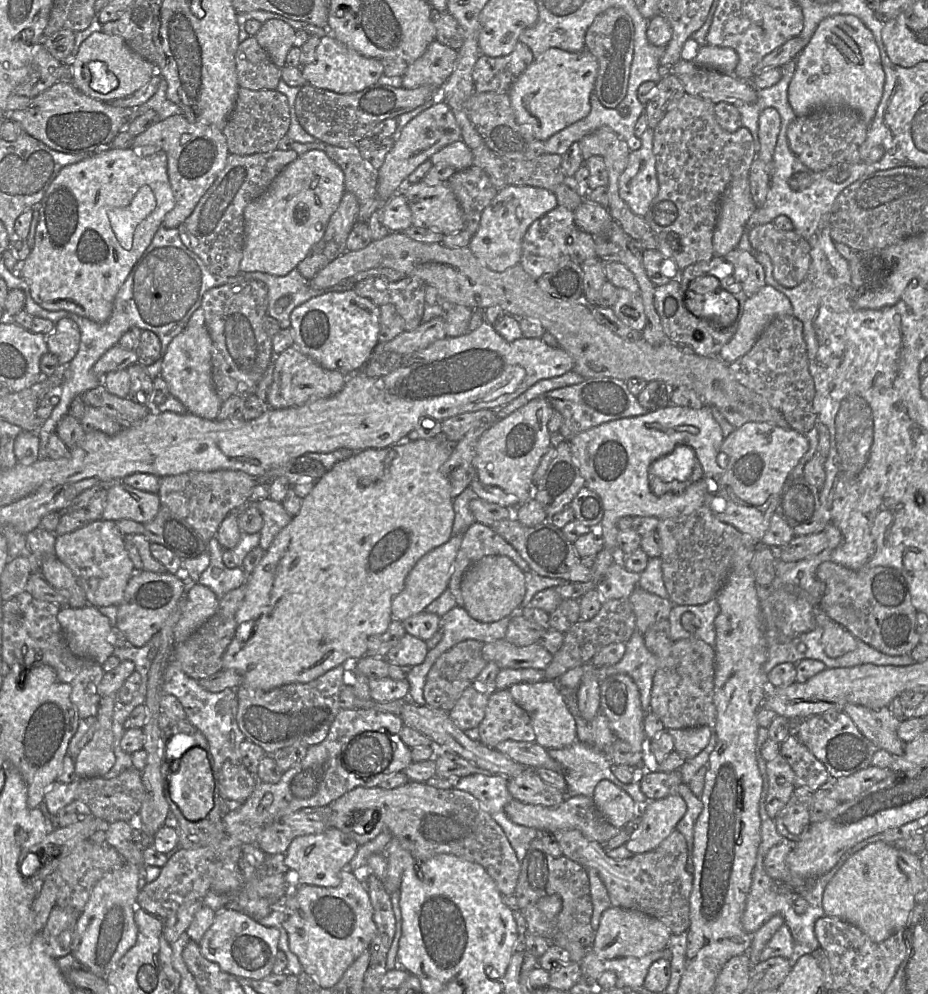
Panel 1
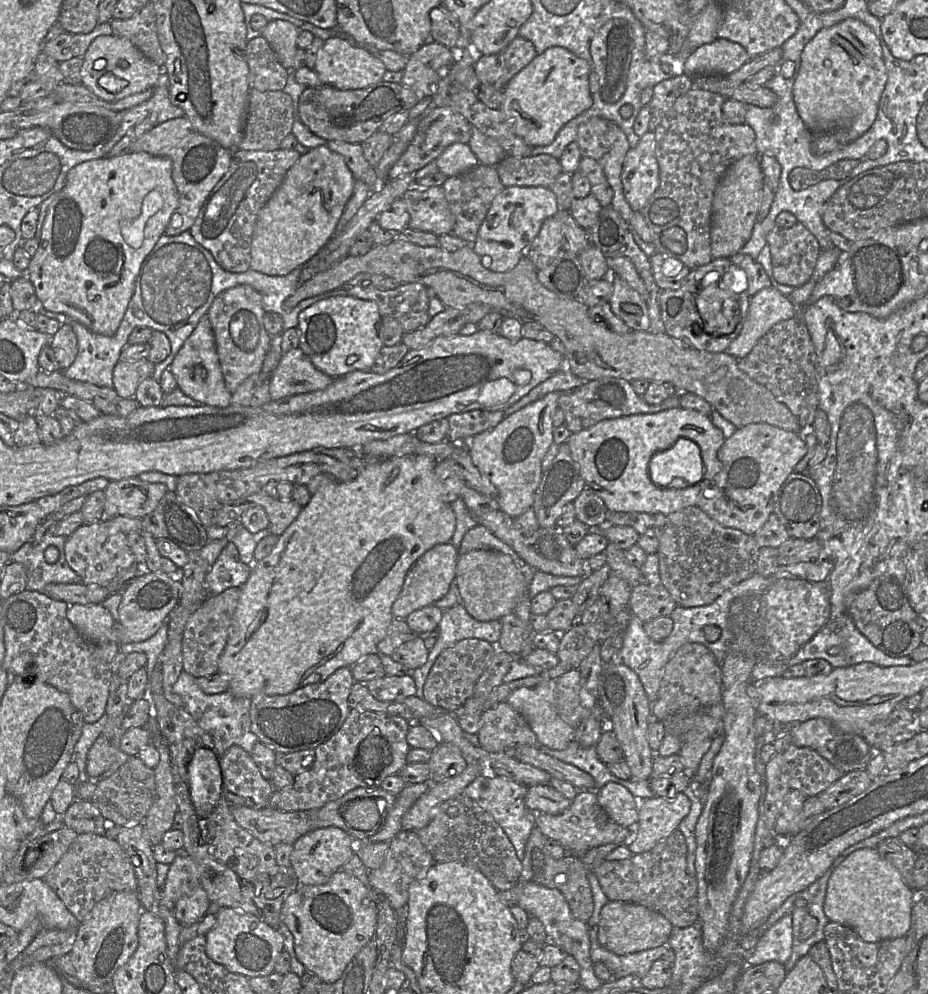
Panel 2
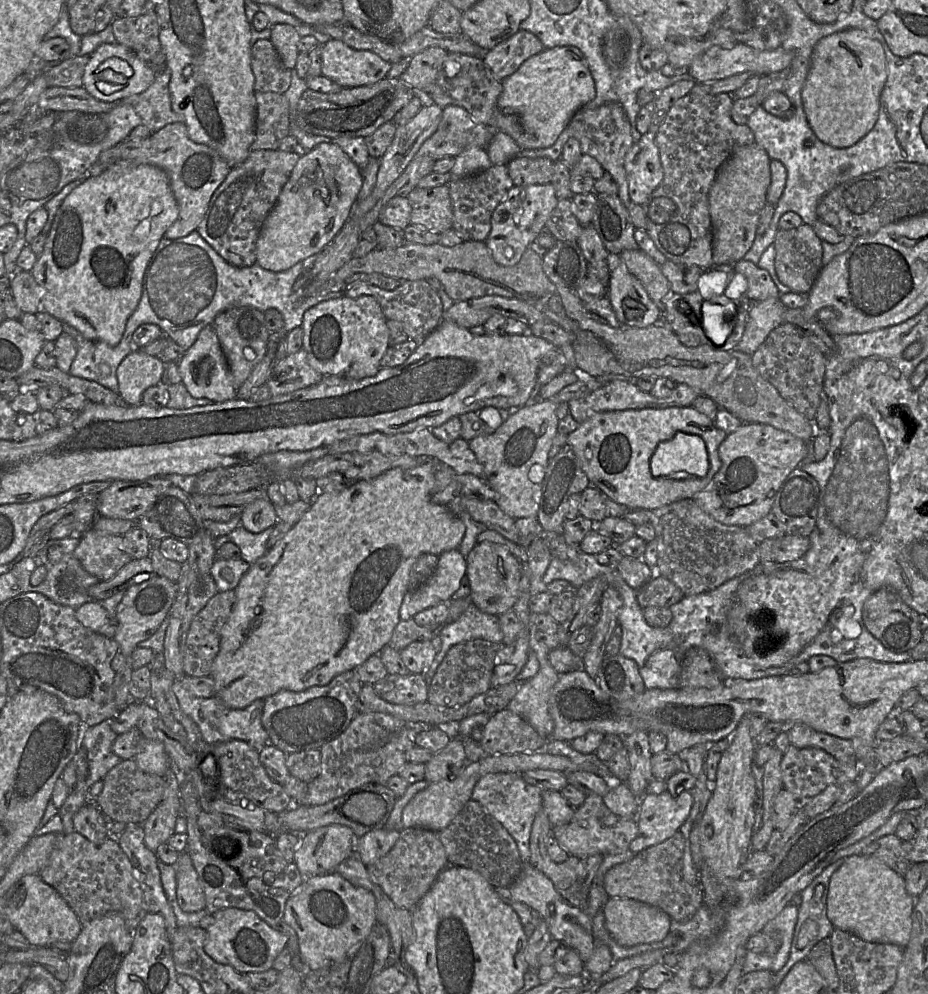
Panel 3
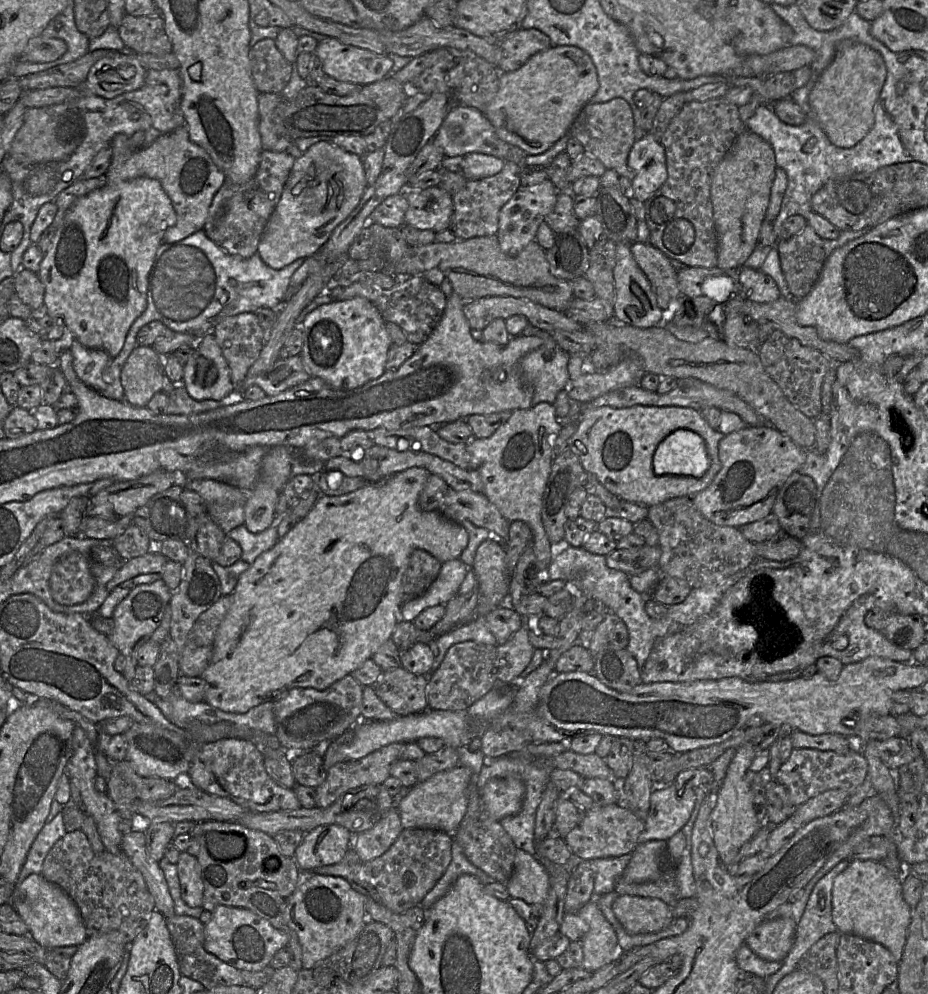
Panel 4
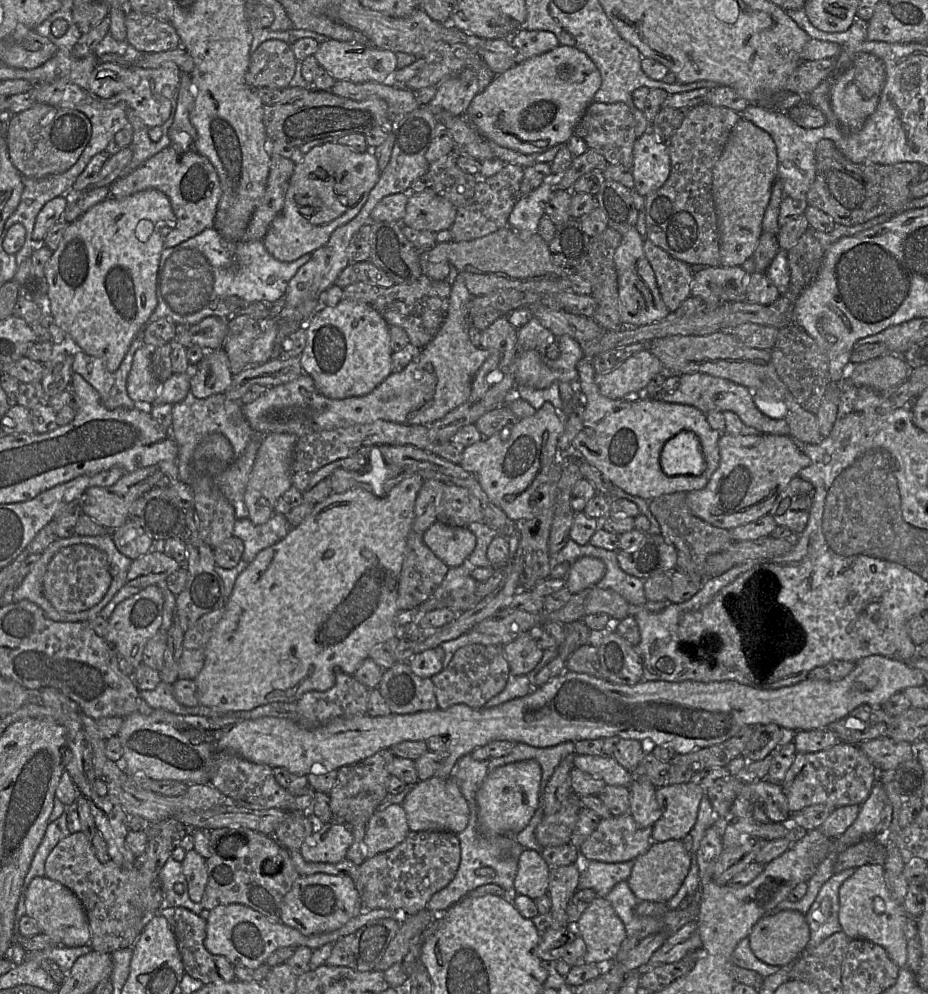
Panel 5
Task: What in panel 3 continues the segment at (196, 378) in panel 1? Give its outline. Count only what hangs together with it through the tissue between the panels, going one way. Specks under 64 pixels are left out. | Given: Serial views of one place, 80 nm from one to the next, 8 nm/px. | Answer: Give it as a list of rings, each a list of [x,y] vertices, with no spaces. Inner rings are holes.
[[[212,326],[204,327],[193,345],[188,348],[178,361],[181,383],[194,398],[207,398],[213,403],[225,402],[236,398],[227,360],[222,352],[219,340]]]

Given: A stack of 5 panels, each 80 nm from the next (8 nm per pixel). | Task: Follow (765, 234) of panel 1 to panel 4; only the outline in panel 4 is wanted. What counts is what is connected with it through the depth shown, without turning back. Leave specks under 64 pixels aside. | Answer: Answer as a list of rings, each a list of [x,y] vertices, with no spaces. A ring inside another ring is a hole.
[[[807,224],[798,234],[788,239],[778,240],[775,246],[789,292],[793,299],[801,299],[813,288],[825,263],[823,239],[816,234],[811,225]]]

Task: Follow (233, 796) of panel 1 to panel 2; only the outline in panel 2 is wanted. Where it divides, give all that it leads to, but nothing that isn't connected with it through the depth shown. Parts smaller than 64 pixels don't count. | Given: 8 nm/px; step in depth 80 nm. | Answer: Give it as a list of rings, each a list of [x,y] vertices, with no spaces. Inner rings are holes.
[[[232,745],[222,756],[218,756],[218,758],[223,778],[222,792],[226,790],[245,798],[246,807],[252,809],[267,808],[275,788],[270,781],[262,776],[251,754],[238,745]]]

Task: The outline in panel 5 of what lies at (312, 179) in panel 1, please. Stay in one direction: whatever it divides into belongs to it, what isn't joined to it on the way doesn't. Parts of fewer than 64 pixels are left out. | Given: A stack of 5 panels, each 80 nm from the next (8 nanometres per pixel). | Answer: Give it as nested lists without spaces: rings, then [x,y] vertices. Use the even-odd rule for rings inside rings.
[[[338,143],[312,148],[295,166],[284,206],[263,238],[268,253],[281,262],[293,262],[325,245],[336,228],[359,213],[380,173],[370,149],[358,153]]]

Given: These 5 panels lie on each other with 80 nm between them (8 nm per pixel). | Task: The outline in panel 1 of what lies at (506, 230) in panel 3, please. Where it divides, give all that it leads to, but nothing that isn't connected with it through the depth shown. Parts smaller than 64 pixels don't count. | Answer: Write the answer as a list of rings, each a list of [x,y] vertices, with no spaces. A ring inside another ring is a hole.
[[[507,185],[501,189],[491,203],[483,210],[479,227],[471,237],[468,248],[490,270],[503,272],[520,262],[522,240],[530,225],[558,206],[554,192],[540,187]]]

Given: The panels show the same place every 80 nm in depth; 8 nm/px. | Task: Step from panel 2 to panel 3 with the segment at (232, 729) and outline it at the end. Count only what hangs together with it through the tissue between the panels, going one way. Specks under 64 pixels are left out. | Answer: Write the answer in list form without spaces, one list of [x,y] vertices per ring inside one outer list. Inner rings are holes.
[[[176,680],[171,689],[181,710],[197,724],[207,743],[215,744],[238,739],[256,749],[270,744],[269,736],[261,723],[264,700],[255,700],[244,709],[229,709],[217,697],[198,698],[193,696],[184,689],[180,680]]]

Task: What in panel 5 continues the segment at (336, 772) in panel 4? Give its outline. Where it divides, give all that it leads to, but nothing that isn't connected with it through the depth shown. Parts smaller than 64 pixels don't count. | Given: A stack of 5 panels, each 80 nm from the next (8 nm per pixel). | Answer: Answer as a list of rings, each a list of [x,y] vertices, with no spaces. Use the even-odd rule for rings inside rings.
[[[383,749],[369,758],[358,762],[353,765],[342,766],[337,772],[337,780],[329,795],[329,807],[334,817],[332,822],[342,822],[347,825],[354,837],[354,842],[347,851],[346,859],[352,861],[358,866],[366,860],[364,856],[364,844],[363,838],[365,836],[367,824],[356,823],[356,815],[349,808],[349,800],[356,797],[361,792],[367,792],[373,794],[380,800],[381,804],[386,804],[386,798],[388,797],[387,787],[390,779],[390,774],[387,771],[388,763],[394,758],[394,754],[389,749]]]

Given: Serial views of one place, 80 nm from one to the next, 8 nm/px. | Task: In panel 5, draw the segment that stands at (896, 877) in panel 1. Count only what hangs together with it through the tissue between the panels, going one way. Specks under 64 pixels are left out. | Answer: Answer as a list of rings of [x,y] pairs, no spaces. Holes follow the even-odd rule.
[[[865,864],[856,868],[839,889],[838,920],[842,931],[850,939],[864,939],[882,946],[899,969],[906,967],[907,963],[904,929],[908,917],[903,905],[890,894],[884,881],[882,865]]]

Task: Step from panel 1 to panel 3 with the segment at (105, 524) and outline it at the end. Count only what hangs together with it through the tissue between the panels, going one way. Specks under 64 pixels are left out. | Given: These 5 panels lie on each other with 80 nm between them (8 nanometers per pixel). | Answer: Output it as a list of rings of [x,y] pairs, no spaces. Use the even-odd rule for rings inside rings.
[[[90,528],[74,550],[83,569],[100,582],[110,580],[132,558],[123,550],[122,536],[100,534]]]

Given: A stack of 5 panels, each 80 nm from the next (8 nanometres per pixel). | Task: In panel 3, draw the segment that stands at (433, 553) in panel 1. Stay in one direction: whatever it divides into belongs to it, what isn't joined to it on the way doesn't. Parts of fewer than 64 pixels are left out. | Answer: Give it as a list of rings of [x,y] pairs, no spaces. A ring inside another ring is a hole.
[[[458,549],[440,554],[434,573],[423,584],[404,595],[399,609],[400,619],[409,620],[427,608],[449,602],[460,587],[466,569],[465,558]]]

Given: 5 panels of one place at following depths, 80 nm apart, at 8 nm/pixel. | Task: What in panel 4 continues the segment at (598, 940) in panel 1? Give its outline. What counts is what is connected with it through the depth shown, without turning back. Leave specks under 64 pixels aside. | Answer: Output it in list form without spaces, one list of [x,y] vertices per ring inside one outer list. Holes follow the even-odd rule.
[[[619,896],[612,910],[630,935],[659,932],[674,920],[673,908],[657,898]]]

